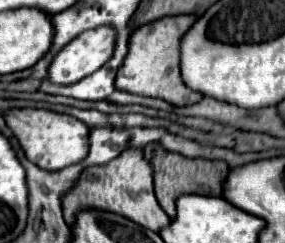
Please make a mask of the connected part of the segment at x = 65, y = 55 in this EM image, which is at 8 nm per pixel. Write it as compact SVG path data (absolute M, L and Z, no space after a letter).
M99 26L71 40L49 66L49 80L55 84L73 84L99 70L113 54L115 30Z

